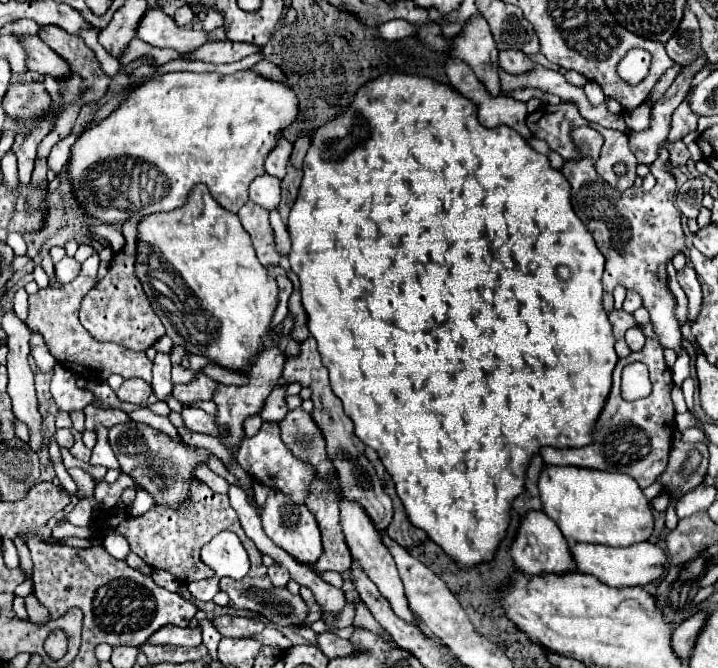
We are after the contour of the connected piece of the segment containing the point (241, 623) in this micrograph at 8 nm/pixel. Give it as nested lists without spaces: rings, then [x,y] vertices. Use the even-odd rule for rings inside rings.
[[[220,616],[214,618],[214,628],[222,636],[230,638],[246,638],[264,630],[264,624],[254,618],[240,618],[240,616]]]

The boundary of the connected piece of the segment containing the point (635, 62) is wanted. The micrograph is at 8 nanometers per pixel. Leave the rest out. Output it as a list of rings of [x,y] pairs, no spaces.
[[[630,50],[618,64],[618,74],[628,84],[640,84],[650,70],[650,54],[646,50]]]

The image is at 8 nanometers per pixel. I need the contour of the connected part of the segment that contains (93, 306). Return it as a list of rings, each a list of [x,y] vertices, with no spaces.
[[[128,218],[122,224],[122,234],[126,238],[126,246],[112,258],[104,280],[94,290],[90,290],[88,296],[82,300],[80,322],[100,342],[114,342],[114,344],[122,344],[130,350],[144,352],[158,338],[164,336],[164,328],[162,328],[162,322],[158,320],[158,316],[154,314],[150,302],[146,300],[142,284],[138,282],[136,272],[134,272],[136,242],[138,242],[136,226],[140,220],[142,218]]]

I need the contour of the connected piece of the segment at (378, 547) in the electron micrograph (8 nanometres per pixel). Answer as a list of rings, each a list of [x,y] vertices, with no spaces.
[[[340,498],[340,506],[342,506],[342,528],[344,528],[344,534],[346,534],[346,542],[350,546],[350,552],[352,552],[352,558],[358,560],[364,568],[364,572],[370,576],[370,580],[378,586],[378,590],[382,592],[382,596],[390,602],[394,614],[398,618],[402,618],[404,622],[412,624],[414,622],[414,614],[412,610],[408,608],[408,600],[404,596],[404,586],[402,586],[402,580],[398,576],[398,570],[394,568],[394,560],[390,556],[390,552],[386,552],[386,546],[382,544],[380,540],[380,534],[378,530],[374,528],[374,524],[370,524],[366,512],[362,512],[362,508],[358,508],[358,504],[352,504],[350,500],[346,498]]]

